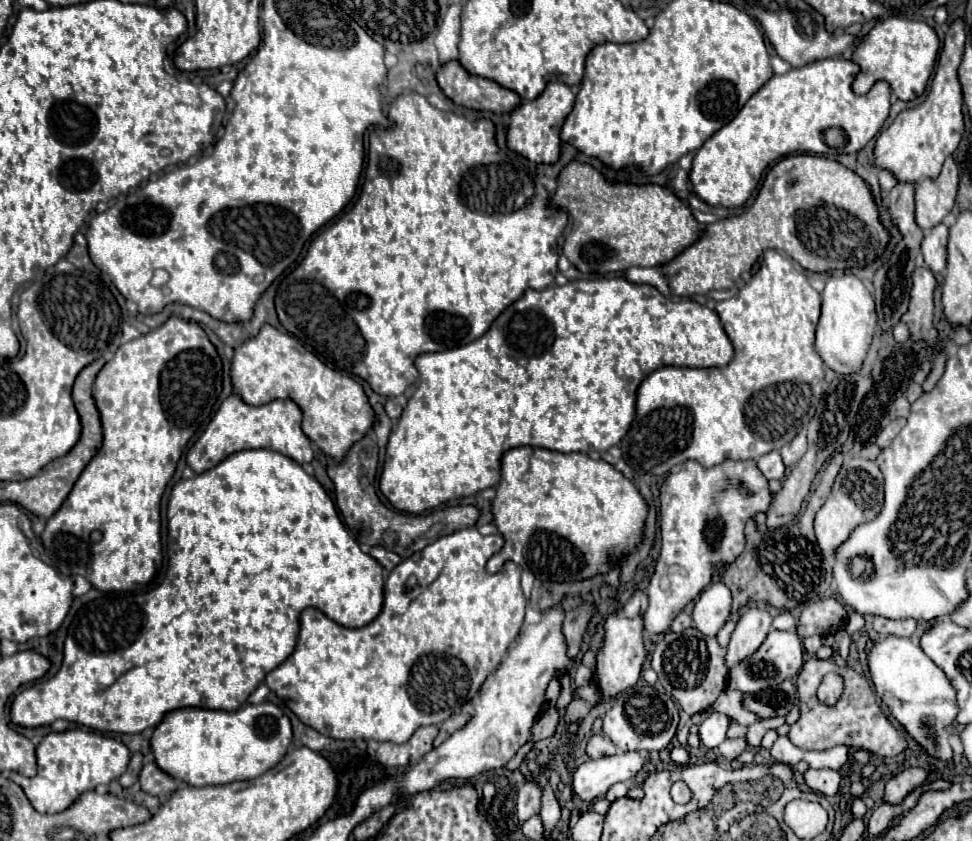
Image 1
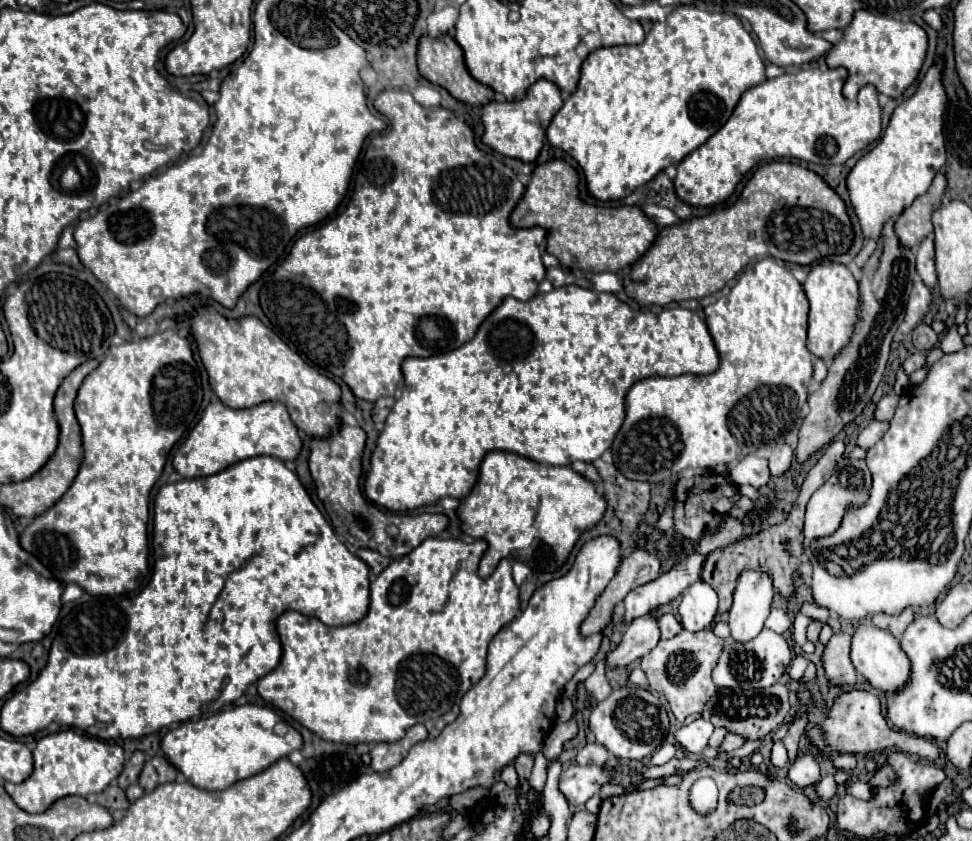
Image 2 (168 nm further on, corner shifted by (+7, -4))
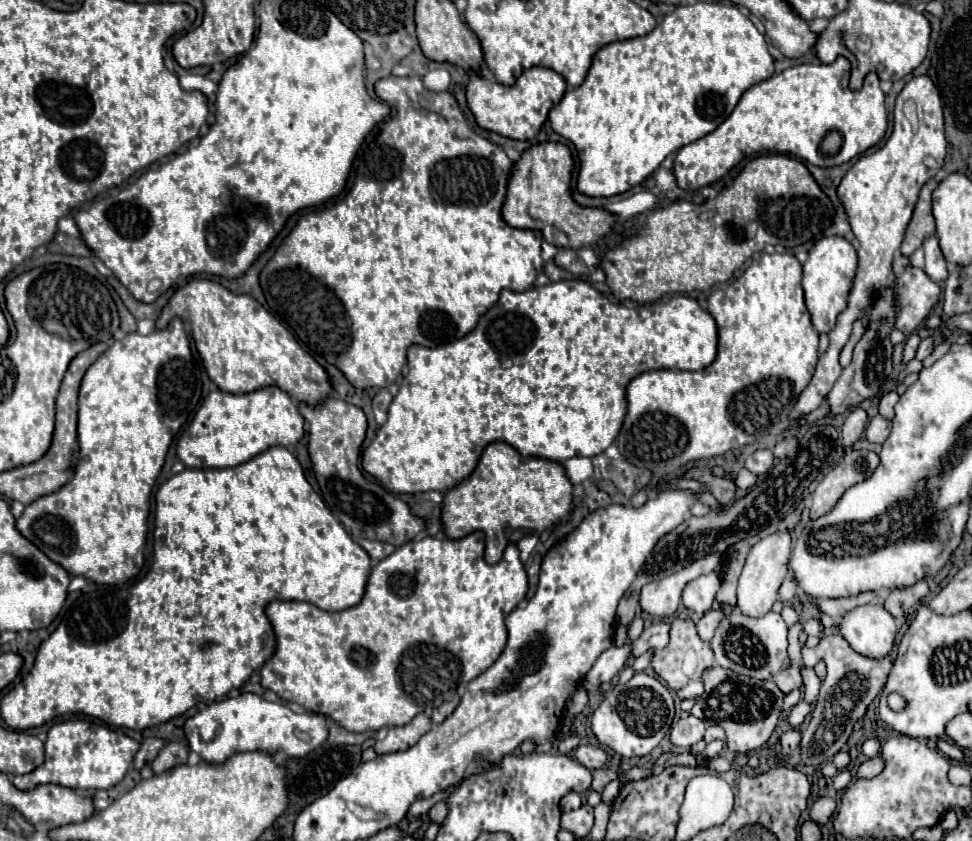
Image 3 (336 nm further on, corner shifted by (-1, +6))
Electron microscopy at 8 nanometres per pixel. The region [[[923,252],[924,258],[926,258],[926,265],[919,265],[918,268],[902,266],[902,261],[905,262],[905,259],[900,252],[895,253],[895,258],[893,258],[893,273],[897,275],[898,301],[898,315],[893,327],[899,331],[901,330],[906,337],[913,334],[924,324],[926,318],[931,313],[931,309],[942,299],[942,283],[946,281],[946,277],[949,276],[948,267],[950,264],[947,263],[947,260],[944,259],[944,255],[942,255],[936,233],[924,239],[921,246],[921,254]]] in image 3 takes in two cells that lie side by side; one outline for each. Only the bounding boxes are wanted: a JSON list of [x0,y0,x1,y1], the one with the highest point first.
[[921,233,949,284],[893,253,942,337]]

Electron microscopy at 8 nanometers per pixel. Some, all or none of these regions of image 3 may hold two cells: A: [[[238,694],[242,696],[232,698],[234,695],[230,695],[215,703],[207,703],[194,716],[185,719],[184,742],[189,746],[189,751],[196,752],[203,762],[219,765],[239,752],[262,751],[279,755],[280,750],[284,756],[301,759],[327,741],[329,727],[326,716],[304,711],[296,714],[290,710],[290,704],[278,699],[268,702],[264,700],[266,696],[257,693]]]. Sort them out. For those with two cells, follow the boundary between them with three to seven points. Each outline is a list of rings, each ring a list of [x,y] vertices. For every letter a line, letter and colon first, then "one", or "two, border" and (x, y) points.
A: one

